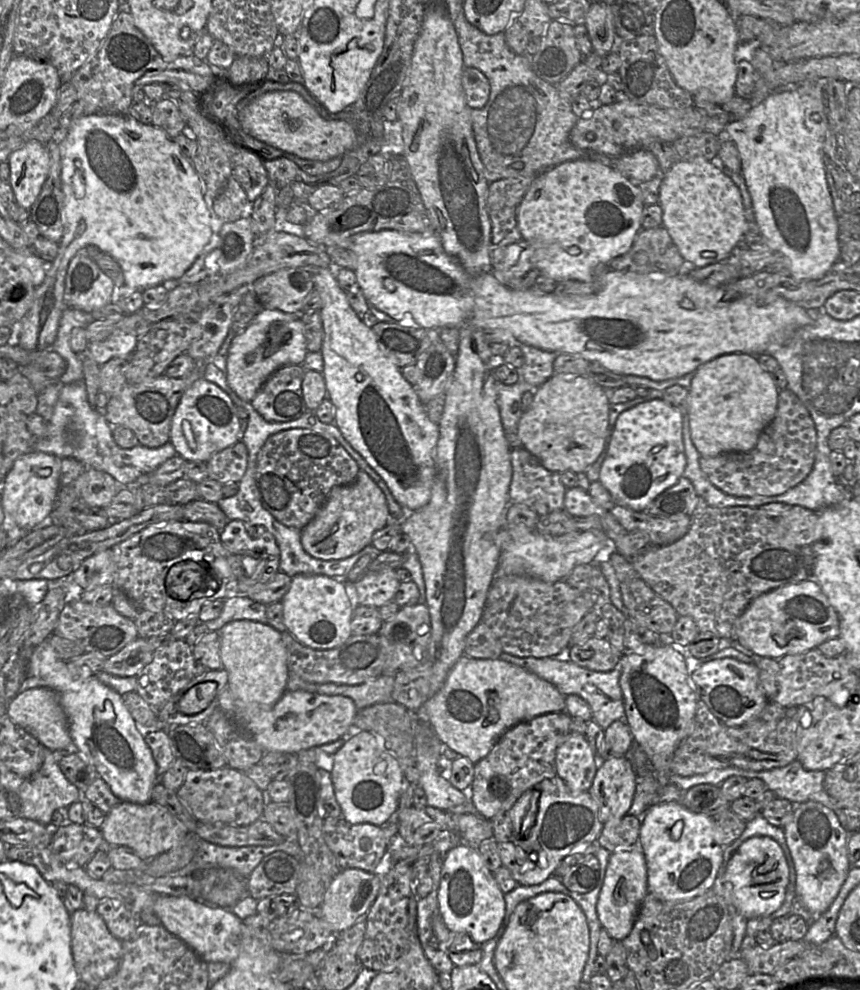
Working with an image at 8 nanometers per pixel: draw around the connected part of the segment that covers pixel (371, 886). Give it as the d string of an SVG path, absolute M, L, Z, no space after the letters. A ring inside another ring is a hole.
M359 868L342 869L324 893L320 905L320 918L329 923L334 933L339 933L351 927L359 918L365 918L378 895L380 882L381 877L373 872L367 872Z

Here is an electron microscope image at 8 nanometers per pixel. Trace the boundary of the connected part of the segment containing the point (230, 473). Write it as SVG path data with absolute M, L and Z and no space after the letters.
M239 440L234 445L217 452L210 458L210 460L206 462L208 469L208 479L215 480L223 485L231 482L239 483L245 474L247 468L247 459L247 448L242 440Z

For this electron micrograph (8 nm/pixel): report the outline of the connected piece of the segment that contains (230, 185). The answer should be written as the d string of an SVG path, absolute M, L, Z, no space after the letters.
M232 175L221 193L213 200L213 208L224 223L235 222L241 219L241 213L247 202L246 192Z

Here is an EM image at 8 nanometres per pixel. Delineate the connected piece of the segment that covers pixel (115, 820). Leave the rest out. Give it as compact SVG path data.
M122 801L106 815L101 832L105 845L127 846L140 858L149 861L174 848L189 830L179 818L156 802L137 804Z

